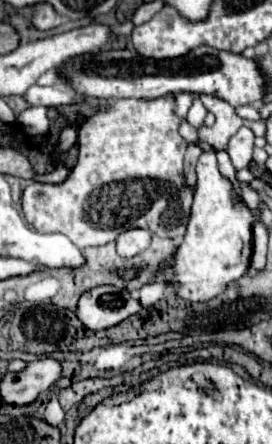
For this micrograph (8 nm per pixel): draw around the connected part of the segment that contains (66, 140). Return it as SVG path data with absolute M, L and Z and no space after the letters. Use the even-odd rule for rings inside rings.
M72 126L64 128L64 130L62 130L62 134L60 134L60 146L62 146L62 150L72 148L72 146L76 144L76 138L78 138L76 128L72 128Z

